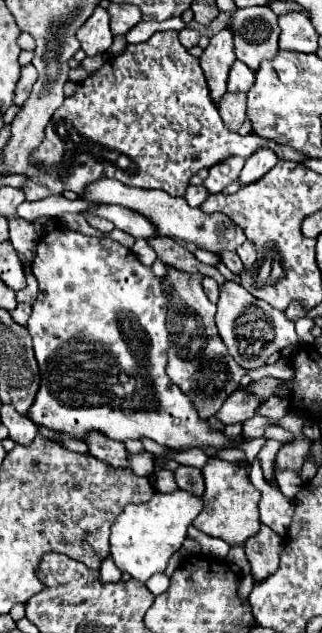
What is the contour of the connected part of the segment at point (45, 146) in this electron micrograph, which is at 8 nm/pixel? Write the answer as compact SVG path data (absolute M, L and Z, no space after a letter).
M160 31L144 43L126 45L124 53L110 57L102 65L102 69L84 79L82 85L78 83L76 95L64 99L60 109L52 115L50 125L46 127L46 137L42 145L34 151L30 169L26 171L28 183L22 189L28 201L38 201L66 189L82 195L82 189L90 181L96 181L98 177L114 177L126 185L142 189L162 189L174 197L182 197L190 177L200 169L212 167L214 163L230 155L248 157L260 147L274 149L280 159L298 163L306 159L302 153L288 149L286 145L266 143L256 133L250 133L246 137L230 133L218 115L218 107L210 95L198 57L192 57L188 53L188 49L180 43L176 31Z

